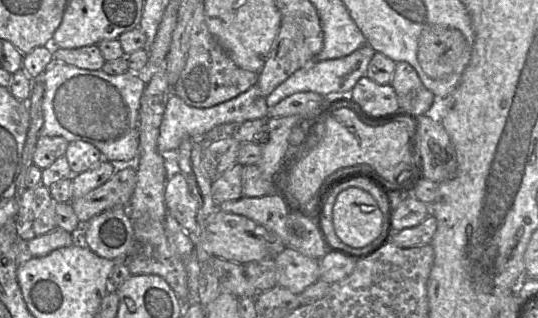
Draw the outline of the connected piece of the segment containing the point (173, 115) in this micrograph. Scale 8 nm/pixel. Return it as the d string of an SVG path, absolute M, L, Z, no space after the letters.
M255 85L237 97L211 108L195 108L189 106L181 98L172 93L166 103L159 129L157 142L159 152L164 153L167 151L176 151L184 140L188 138L200 139L206 133L219 125L228 123L240 125L244 123L244 109L248 107L259 95L259 88Z

